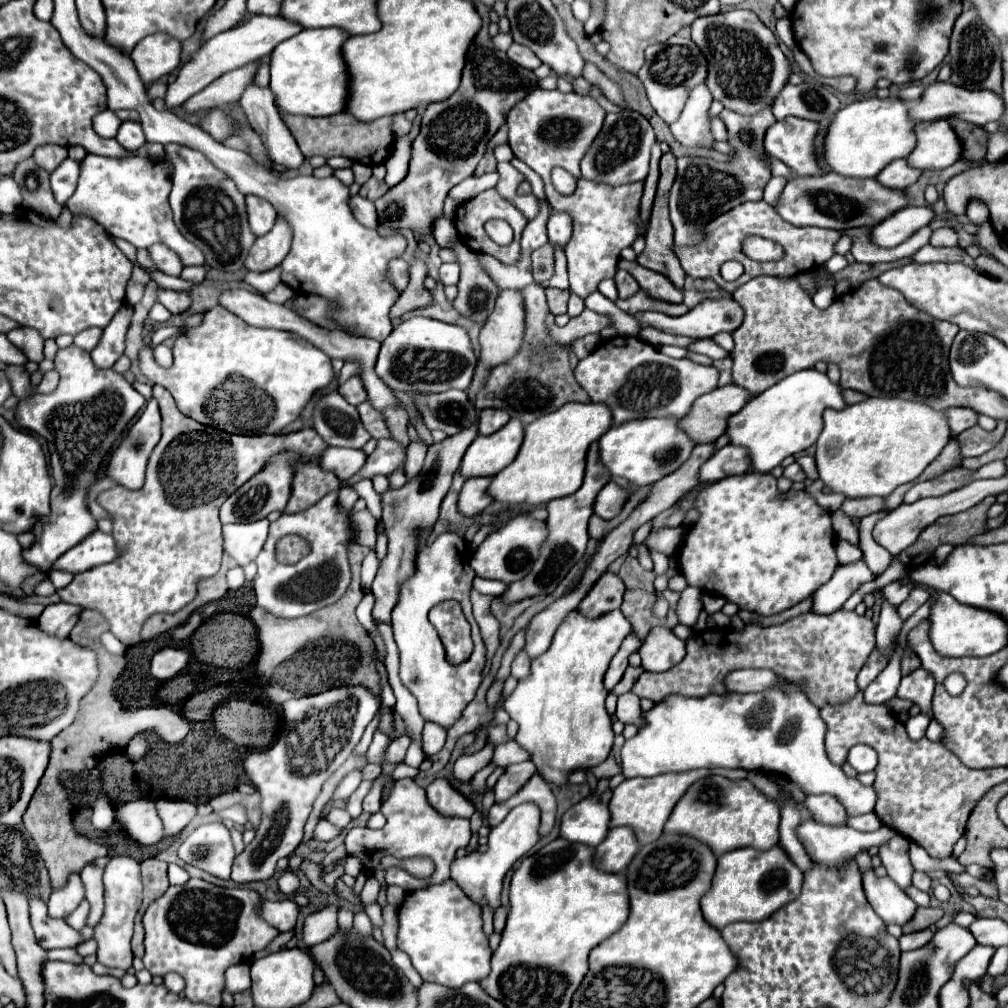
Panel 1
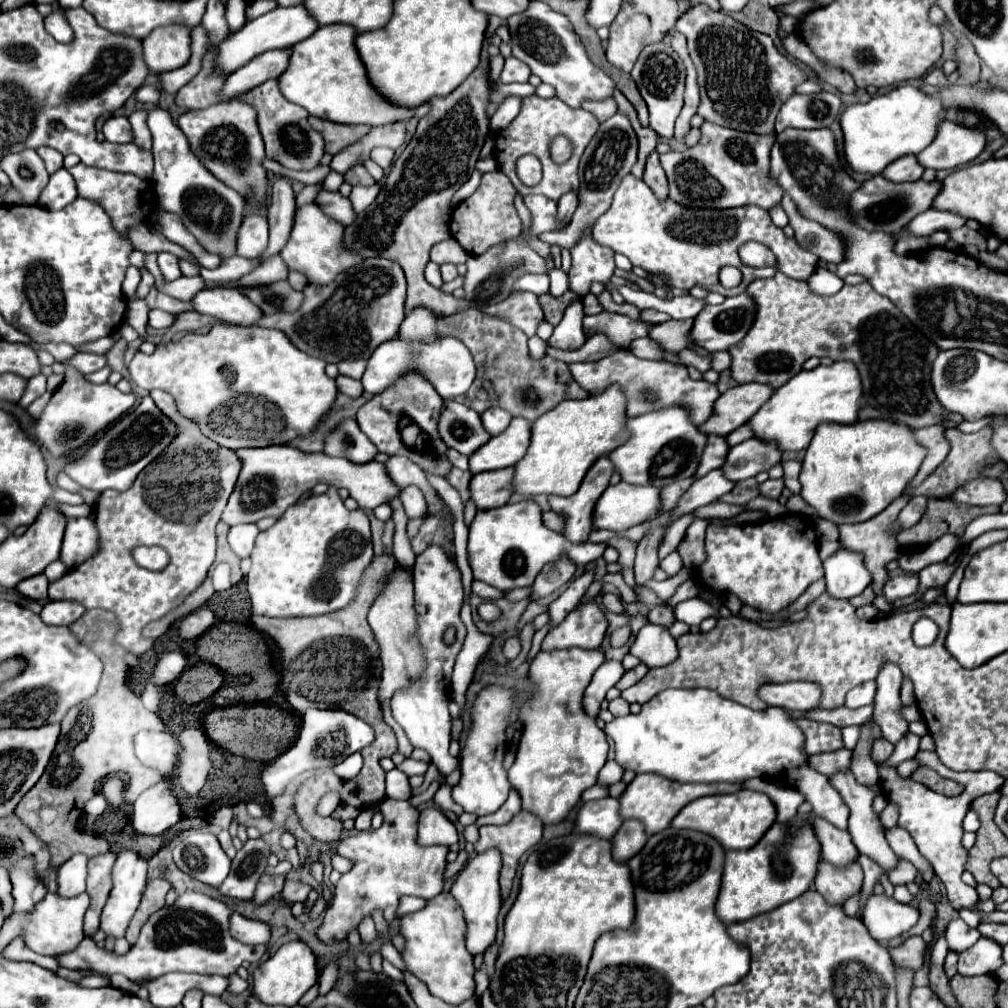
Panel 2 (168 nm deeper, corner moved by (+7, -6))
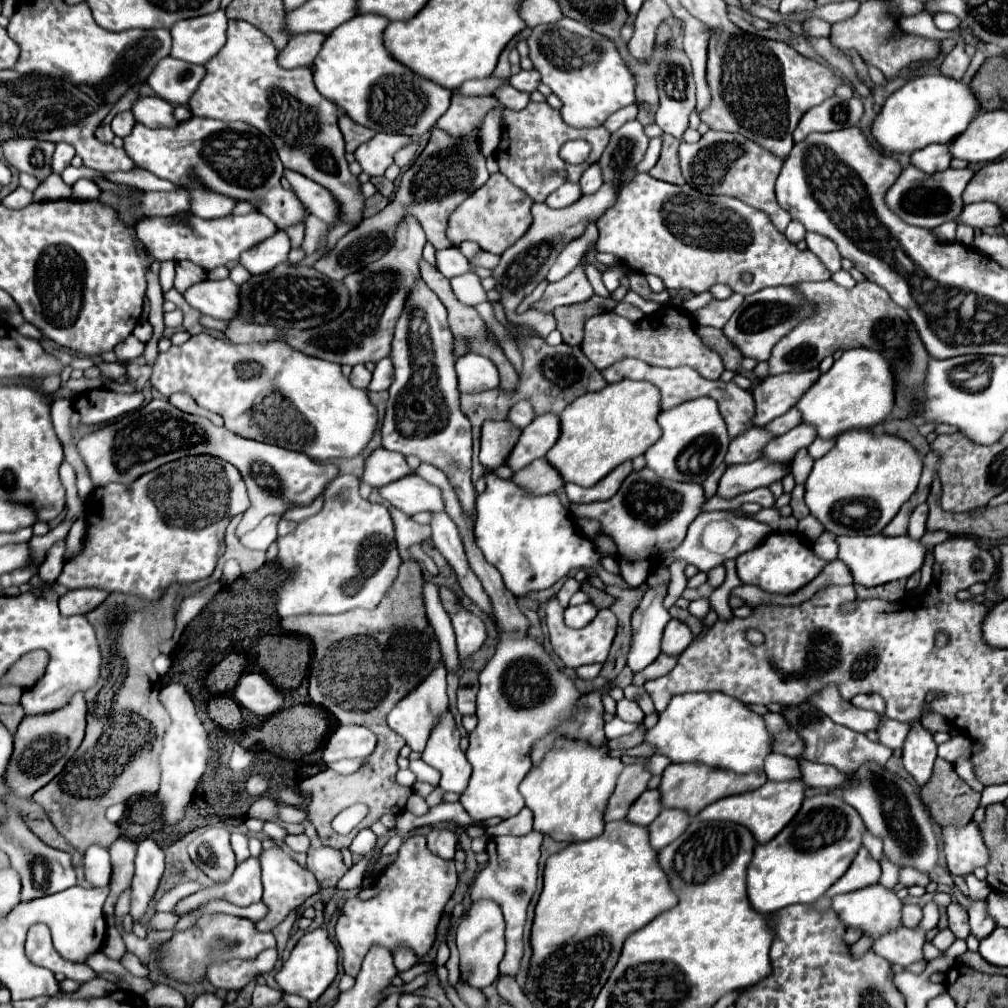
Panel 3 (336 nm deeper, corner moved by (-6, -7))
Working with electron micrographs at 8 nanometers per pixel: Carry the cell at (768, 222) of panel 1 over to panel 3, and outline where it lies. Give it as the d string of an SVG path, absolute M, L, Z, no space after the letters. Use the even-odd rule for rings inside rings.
M638 173L628 185L622 187L614 207L610 207L610 211L596 221L596 227L600 231L600 245L596 243L596 251L616 255L636 273L652 273L660 277L666 289L690 289L698 295L716 283L724 283L734 293L750 295L766 287L798 285L804 281L824 281L832 277L814 253L800 251L794 243L780 235L766 213L742 203L736 197L704 195L690 185L658 181L648 173ZM744 273L752 275L750 283L742 281Z

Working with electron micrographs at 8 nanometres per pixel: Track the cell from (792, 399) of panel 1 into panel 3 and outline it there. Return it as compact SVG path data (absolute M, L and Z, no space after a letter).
M866 347L848 349L832 365L832 369L828 373L820 375L818 383L814 383L814 387L810 387L810 391L806 391L806 395L798 401L796 407L802 411L802 421L804 423L814 423L814 427L818 431L818 437L822 437L822 439L830 439L830 437L834 437L838 433L844 433L848 429L874 427L874 425L882 423L886 417L890 417L890 413L894 409L894 373L892 373L892 365L880 351L872 351L872 349L866 349Z

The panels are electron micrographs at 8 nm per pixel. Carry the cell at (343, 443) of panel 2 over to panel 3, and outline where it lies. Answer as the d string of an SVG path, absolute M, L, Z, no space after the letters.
M376 449L366 463L366 471L362 481L366 481L372 487L382 487L388 483L394 483L406 475L412 475L414 469L406 463L406 457L388 449Z

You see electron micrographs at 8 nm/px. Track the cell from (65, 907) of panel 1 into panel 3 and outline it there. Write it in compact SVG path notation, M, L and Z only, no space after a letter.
M92 845L84 855L84 875L94 887L110 883L110 853L106 847Z

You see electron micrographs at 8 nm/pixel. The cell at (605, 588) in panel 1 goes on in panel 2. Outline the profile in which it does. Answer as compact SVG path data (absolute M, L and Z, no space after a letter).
M589 600L581 608L575 608L557 628L551 628L541 648L597 648L605 638L607 628L609 622L603 610L597 606L595 600Z

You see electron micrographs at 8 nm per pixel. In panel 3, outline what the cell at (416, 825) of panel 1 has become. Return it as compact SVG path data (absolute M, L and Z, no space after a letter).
M412 835L404 839L396 863L386 867L376 881L376 887L380 887L382 893L368 901L352 897L340 909L340 917L336 923L336 939L342 947L344 973L356 977L366 953L374 945L386 947L390 953L396 953L396 949L400 947L406 947L414 951L416 957L426 955L434 945L436 925L442 917L448 899L456 889L456 883L458 875L454 861L434 857L434 853L428 851L426 839L422 835Z

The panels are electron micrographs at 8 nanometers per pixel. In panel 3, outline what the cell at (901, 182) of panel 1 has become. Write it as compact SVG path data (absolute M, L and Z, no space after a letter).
M934 143L930 147L924 147L922 151L912 153L912 165L918 165L926 173L944 171L950 167L950 161L952 161L952 155L946 143Z

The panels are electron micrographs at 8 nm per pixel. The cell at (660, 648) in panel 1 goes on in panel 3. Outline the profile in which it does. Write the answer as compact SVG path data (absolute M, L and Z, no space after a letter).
M670 619L670 623L664 629L664 637L662 637L662 653L680 655L692 643L692 639L694 635L684 621Z

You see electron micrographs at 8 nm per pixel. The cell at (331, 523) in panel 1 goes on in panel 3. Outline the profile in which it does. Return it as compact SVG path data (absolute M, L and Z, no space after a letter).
M354 475L336 477L324 491L324 507L320 509L320 513L298 523L294 533L278 537L280 567L284 571L292 571L290 581L282 581L282 577L278 575L276 583L270 585L270 589L278 593L276 611L280 617L302 615L302 613L344 613L354 607L372 609L380 603L390 583L398 575L402 559L398 555L392 517L384 505L362 499L358 493L358 483L360 479Z

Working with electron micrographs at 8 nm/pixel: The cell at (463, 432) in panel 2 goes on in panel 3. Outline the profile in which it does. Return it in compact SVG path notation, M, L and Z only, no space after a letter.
M510 421L502 423L484 423L482 427L482 449L480 463L490 471L506 465L508 455L512 453L522 429L512 425Z

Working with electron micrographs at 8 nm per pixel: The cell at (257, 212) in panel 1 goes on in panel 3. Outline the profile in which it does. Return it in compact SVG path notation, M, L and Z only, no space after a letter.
M278 231L270 239L244 251L240 255L240 265L248 269L250 275L260 275L272 271L278 263L286 261L288 251L290 251L290 237L286 235L286 231Z

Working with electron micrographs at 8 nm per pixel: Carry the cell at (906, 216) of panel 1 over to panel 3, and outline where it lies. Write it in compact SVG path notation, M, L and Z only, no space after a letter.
M972 203L966 205L958 223L968 223L974 229L984 229L984 227L998 227L1006 219L1006 213L996 205L996 203Z

